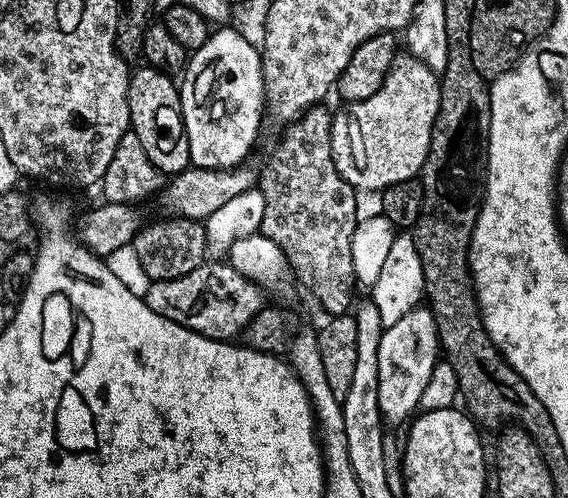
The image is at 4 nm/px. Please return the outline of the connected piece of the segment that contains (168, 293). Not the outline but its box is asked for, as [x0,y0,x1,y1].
[145,260,263,340]

